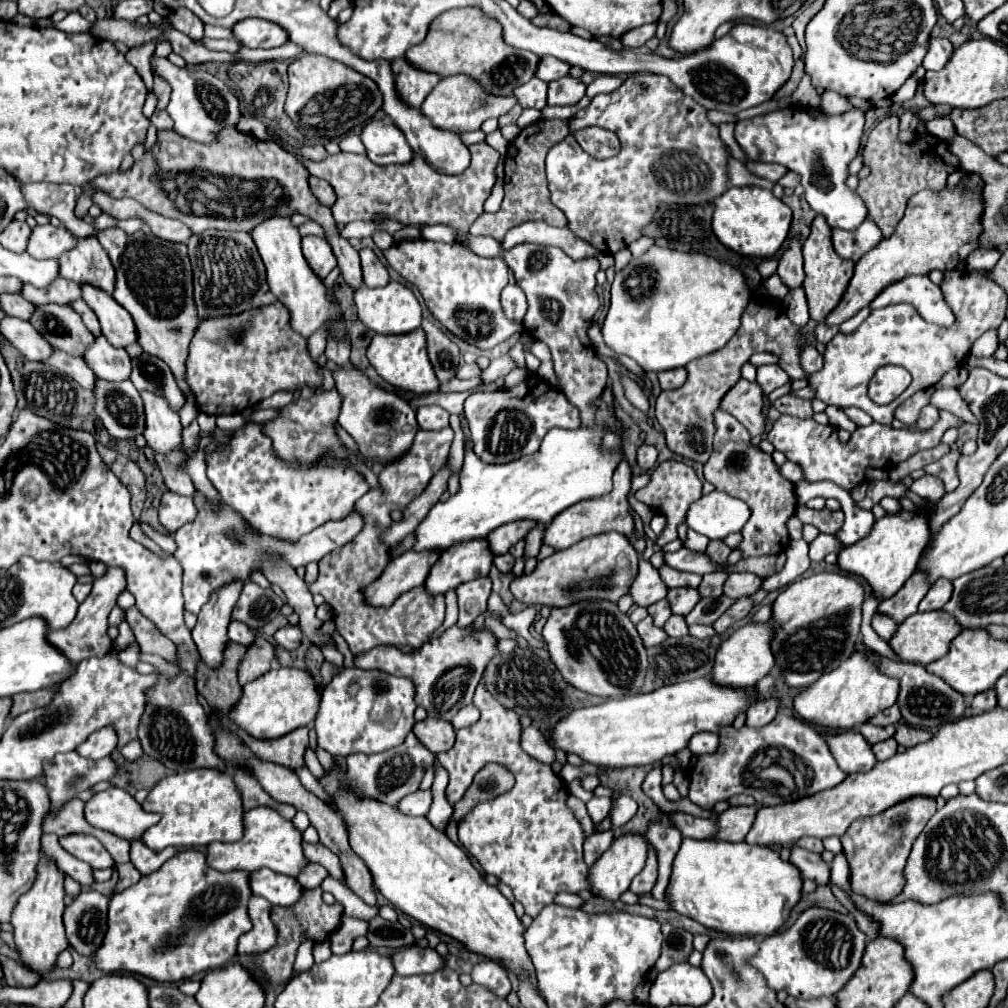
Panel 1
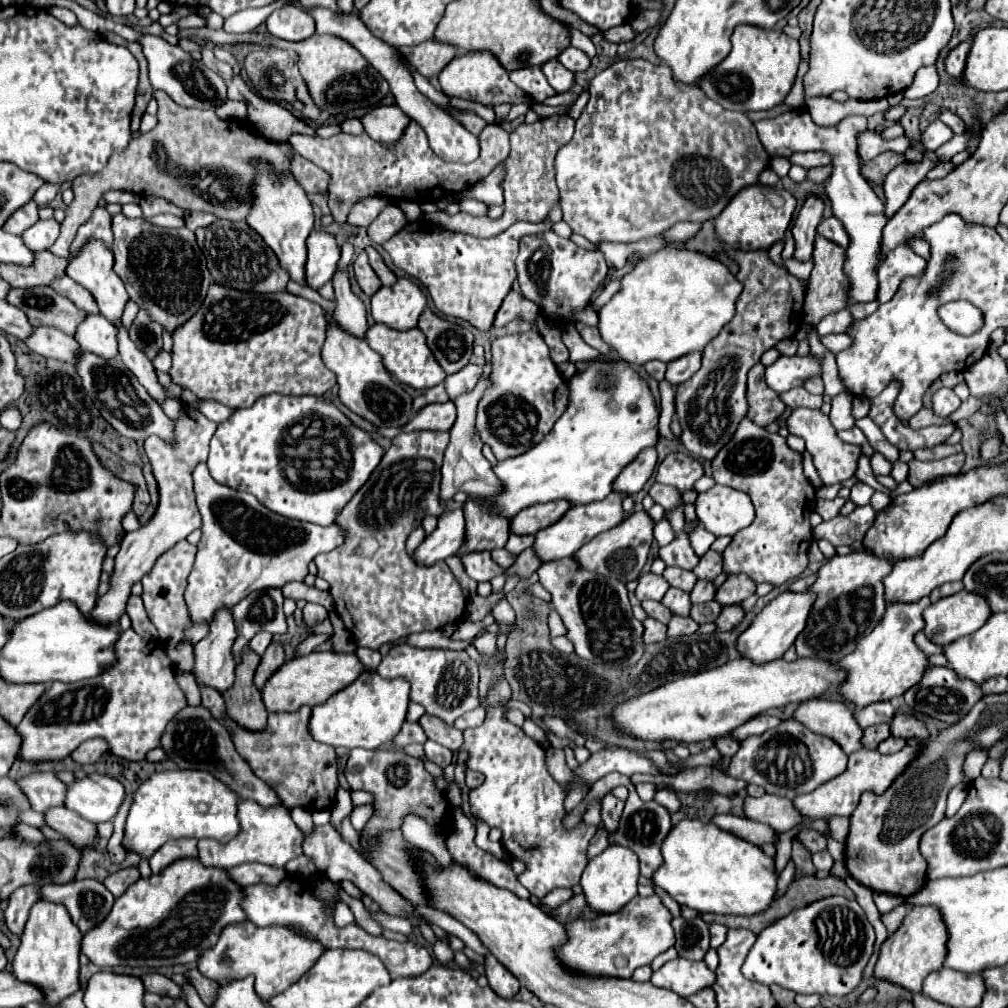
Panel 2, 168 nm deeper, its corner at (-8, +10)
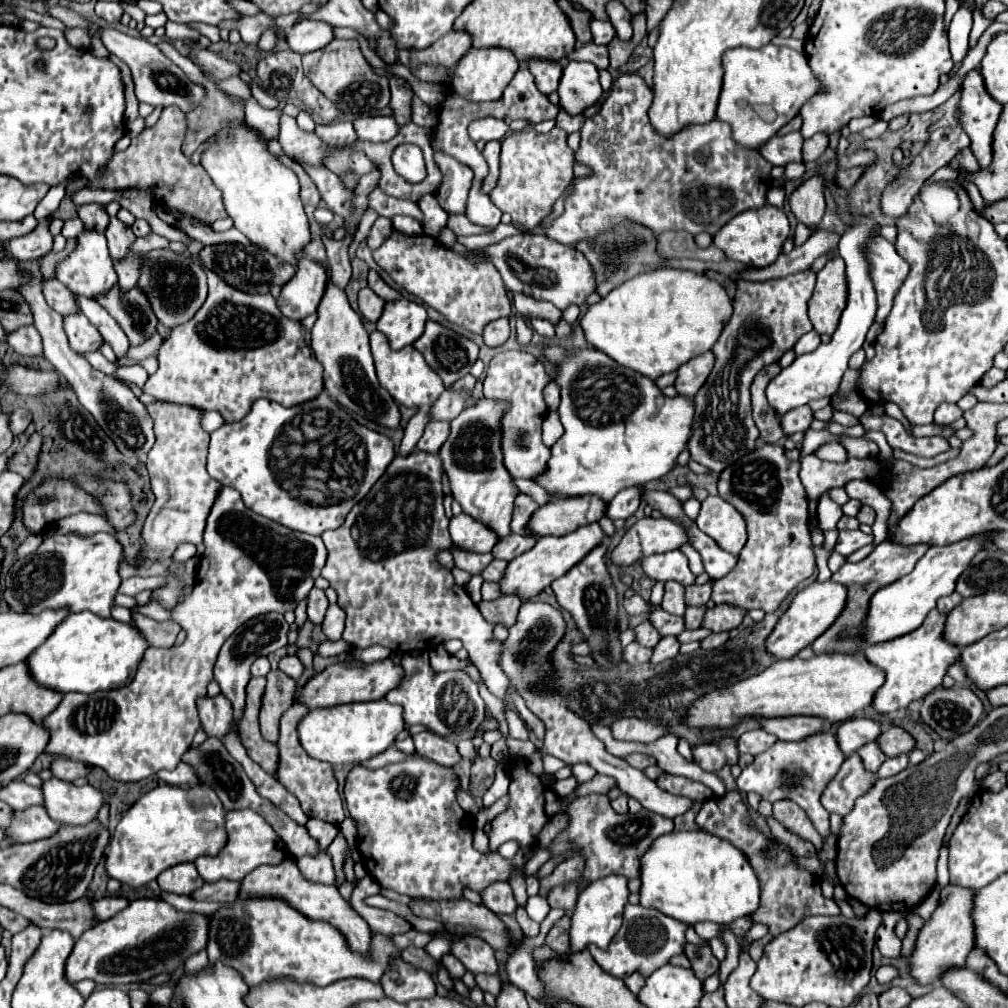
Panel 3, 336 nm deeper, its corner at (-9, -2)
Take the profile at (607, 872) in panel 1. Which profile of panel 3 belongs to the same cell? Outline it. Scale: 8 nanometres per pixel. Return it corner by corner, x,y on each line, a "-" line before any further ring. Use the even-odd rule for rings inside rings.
606,876
602,880
592,882
580,896
576,910
572,914
572,928
570,928
570,944
572,952
584,950
588,944
596,944
598,948
606,950
614,934
622,924
622,912
628,902
628,878
626,876

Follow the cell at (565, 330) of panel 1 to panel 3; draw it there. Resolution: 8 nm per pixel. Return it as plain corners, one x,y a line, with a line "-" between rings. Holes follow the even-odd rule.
542,234
510,236
484,248
484,254
494,262
510,292
552,302
560,310
566,310
572,304
584,306
586,298
596,288
594,270
590,268
590,262
584,258
584,254

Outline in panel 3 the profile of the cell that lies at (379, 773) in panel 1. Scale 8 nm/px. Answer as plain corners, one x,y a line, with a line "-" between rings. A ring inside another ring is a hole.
410,758
406,762
388,764
378,770
370,770
364,766
356,766
344,786
344,798
350,816
358,822
358,852
364,868
372,878
378,880
382,888
396,890
408,896
420,896
430,900
442,898
462,898
462,888
468,886
474,892
484,890
488,884
496,880
508,880
512,868
522,868
530,860
532,852
522,852
512,860
496,858
494,854
480,854
472,848
472,822
470,816
456,806
456,790
458,776
452,768
438,766
428,758

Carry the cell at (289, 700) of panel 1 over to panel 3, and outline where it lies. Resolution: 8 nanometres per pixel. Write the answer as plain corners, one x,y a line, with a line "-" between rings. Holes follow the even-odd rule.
390,658
374,664
364,664
358,660
346,660
338,664
330,664
322,672
316,672
296,694
296,700
300,704
306,704
308,710
316,708
330,708
330,706
340,706
340,704
350,704
350,702
370,702
384,698
390,688
398,686
398,680
402,676
402,668
392,664

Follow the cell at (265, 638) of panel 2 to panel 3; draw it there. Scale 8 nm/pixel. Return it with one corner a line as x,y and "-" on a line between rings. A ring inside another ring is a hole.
258,656
252,664
252,676
266,676
270,672
270,662
266,656

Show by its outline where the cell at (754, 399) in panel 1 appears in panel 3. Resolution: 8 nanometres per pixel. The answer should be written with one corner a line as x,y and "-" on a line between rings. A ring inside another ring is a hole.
770,364
762,368
756,374
752,388
750,388
752,390
752,412
754,412
754,422
760,430
760,442
778,442
784,436
782,426
780,426
780,416
774,412
774,408
770,408
766,400
766,386
780,370
782,368
778,364

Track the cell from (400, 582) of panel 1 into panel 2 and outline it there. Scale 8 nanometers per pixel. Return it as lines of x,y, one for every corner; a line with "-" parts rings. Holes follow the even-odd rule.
445,510
439,518
439,526
425,542
415,550
413,558
421,564
435,564
447,556
459,554
461,544
465,542
465,518
463,510

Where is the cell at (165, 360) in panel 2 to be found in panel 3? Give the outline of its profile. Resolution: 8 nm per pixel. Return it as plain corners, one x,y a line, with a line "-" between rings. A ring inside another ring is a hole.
154,334
152,340
148,340
146,344
138,346
138,348
130,346
130,358
132,358
132,362
134,362
134,360
136,360
136,362
142,362
142,360
146,360
146,358
150,358
150,356
158,356
160,344
162,344
160,334

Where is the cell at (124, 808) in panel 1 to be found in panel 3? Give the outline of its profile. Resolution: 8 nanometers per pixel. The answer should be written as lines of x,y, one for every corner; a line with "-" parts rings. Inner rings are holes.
58,778
46,780
42,786
46,812
58,824
86,826
96,820
98,810
108,802
112,792
102,792
90,784
76,786

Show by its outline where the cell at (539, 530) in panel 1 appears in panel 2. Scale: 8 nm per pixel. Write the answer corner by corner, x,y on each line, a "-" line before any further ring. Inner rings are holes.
527,548
523,554
517,556
515,564
505,570
505,576
515,576
515,574
517,574
521,580
527,580
527,578
539,568
539,564
541,564
541,562
539,562
539,558
535,556
535,552
533,552
531,548

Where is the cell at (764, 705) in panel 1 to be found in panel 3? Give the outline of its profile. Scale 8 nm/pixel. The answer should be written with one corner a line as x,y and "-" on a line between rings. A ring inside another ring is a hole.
762,728
758,730
750,730
750,732
744,732
740,738
738,738
738,752
744,754
752,754
752,756
758,756
762,754
766,748
770,748
778,738
770,732
764,732

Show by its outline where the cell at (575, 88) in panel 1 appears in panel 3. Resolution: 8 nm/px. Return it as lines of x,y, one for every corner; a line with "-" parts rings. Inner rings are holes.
530,64
530,72
534,74
538,90
542,90
546,96
558,90
558,82
562,76
562,64

